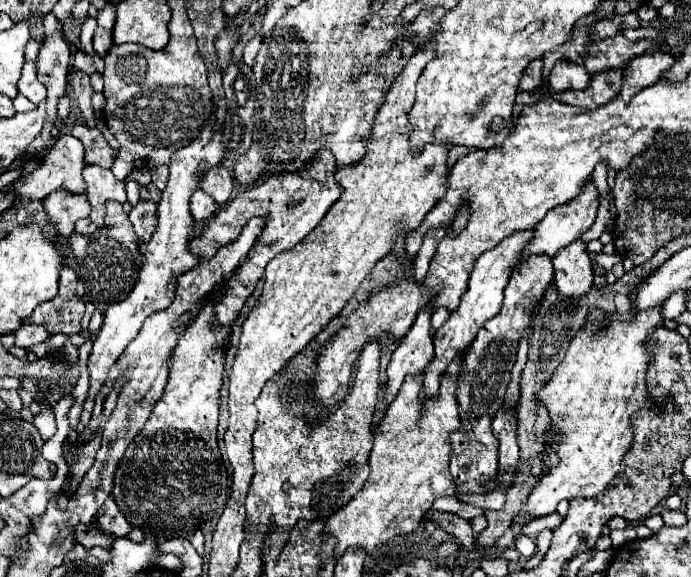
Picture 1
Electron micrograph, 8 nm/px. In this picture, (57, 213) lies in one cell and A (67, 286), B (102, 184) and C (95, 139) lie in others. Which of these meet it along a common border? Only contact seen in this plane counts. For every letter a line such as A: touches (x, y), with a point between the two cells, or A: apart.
A: apart
B: touches (89, 203)
C: apart

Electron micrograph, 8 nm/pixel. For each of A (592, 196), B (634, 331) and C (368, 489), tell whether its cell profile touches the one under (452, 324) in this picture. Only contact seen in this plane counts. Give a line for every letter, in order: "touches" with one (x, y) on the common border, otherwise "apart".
A: touches (528, 243)
B: apart
C: touches (439, 386)

